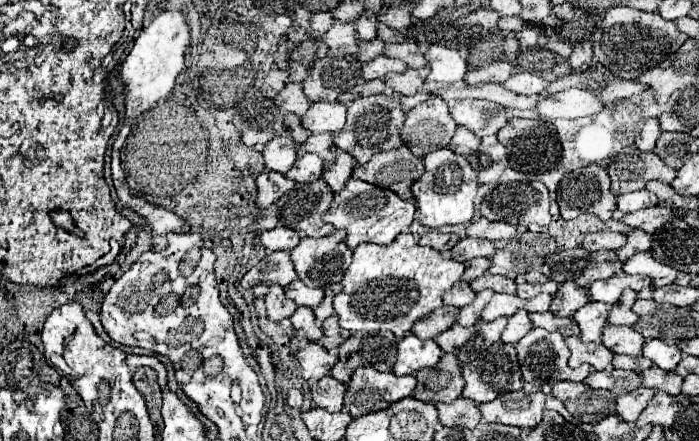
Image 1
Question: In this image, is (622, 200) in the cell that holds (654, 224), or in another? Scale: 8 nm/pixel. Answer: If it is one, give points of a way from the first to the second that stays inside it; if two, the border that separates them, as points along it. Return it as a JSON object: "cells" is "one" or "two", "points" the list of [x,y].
{"cells":"two","points":[[617,212],[619,212],[620,214],[632,213],[638,210],[643,210],[644,208],[649,208],[658,205]]}

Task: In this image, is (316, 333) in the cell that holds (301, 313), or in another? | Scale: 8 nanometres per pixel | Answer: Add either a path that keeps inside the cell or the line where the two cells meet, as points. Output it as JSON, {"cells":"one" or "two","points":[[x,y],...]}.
{"cells":"one","points":[[307,322]]}

